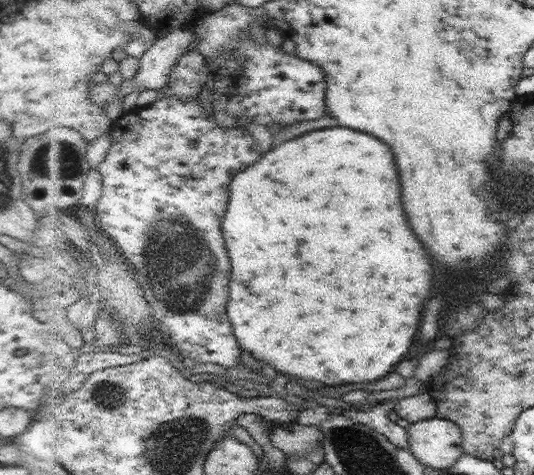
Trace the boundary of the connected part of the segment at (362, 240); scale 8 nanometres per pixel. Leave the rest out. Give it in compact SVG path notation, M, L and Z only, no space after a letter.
M326 128L310 131L300 138L282 143L280 148L268 152L256 166L238 173L232 185L230 210L223 222L224 234L234 262L232 274L232 302L228 306L230 318L236 326L240 344L250 350L258 360L276 366L284 374L292 374L302 380L322 382L326 386L376 382L394 372L394 368L412 350L422 326L424 302L430 296L434 284L434 262L426 246L420 242L410 226L410 218L402 202L402 180L392 148L376 136L350 128Z

